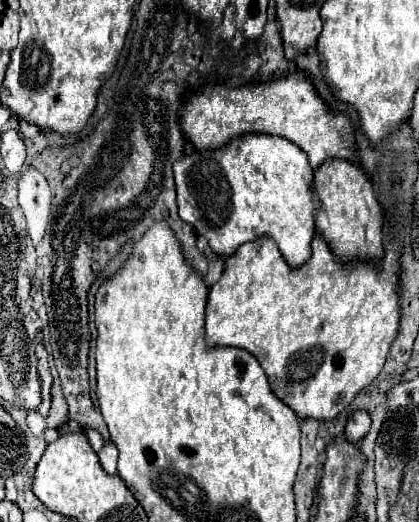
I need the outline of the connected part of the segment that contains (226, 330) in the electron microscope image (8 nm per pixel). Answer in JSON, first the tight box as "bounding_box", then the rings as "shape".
{"bounding_box":[204,222,400,420],"shape":[[[386,222],[384,228],[384,242],[386,242],[386,256],[380,264],[380,268],[374,268],[372,264],[338,264],[328,248],[328,244],[316,234],[314,242],[312,242],[312,258],[308,264],[304,264],[302,268],[290,268],[284,260],[282,254],[278,252],[278,246],[272,240],[254,240],[242,248],[238,248],[238,252],[234,256],[230,256],[224,264],[224,272],[220,276],[220,280],[210,288],[208,292],[208,302],[206,302],[206,322],[204,322],[204,330],[206,330],[206,344],[210,348],[216,346],[236,346],[242,348],[246,352],[250,352],[260,366],[264,368],[270,388],[272,392],[286,404],[290,406],[298,418],[314,418],[314,420],[332,420],[336,418],[342,410],[346,410],[350,406],[350,402],[354,400],[354,396],[366,388],[368,384],[374,382],[374,378],[380,374],[388,348],[392,344],[392,340],[396,338],[398,332],[398,320],[400,320],[400,296],[398,296],[398,278],[400,278],[400,240],[396,238],[396,234],[390,228],[390,222]]]}

